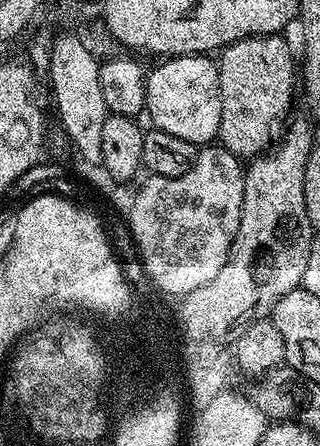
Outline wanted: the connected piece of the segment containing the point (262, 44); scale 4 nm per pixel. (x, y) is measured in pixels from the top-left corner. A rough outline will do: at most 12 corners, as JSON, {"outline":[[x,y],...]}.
{"outline":[[281,34],[220,49],[220,147],[259,156],[282,135],[295,52]]}

